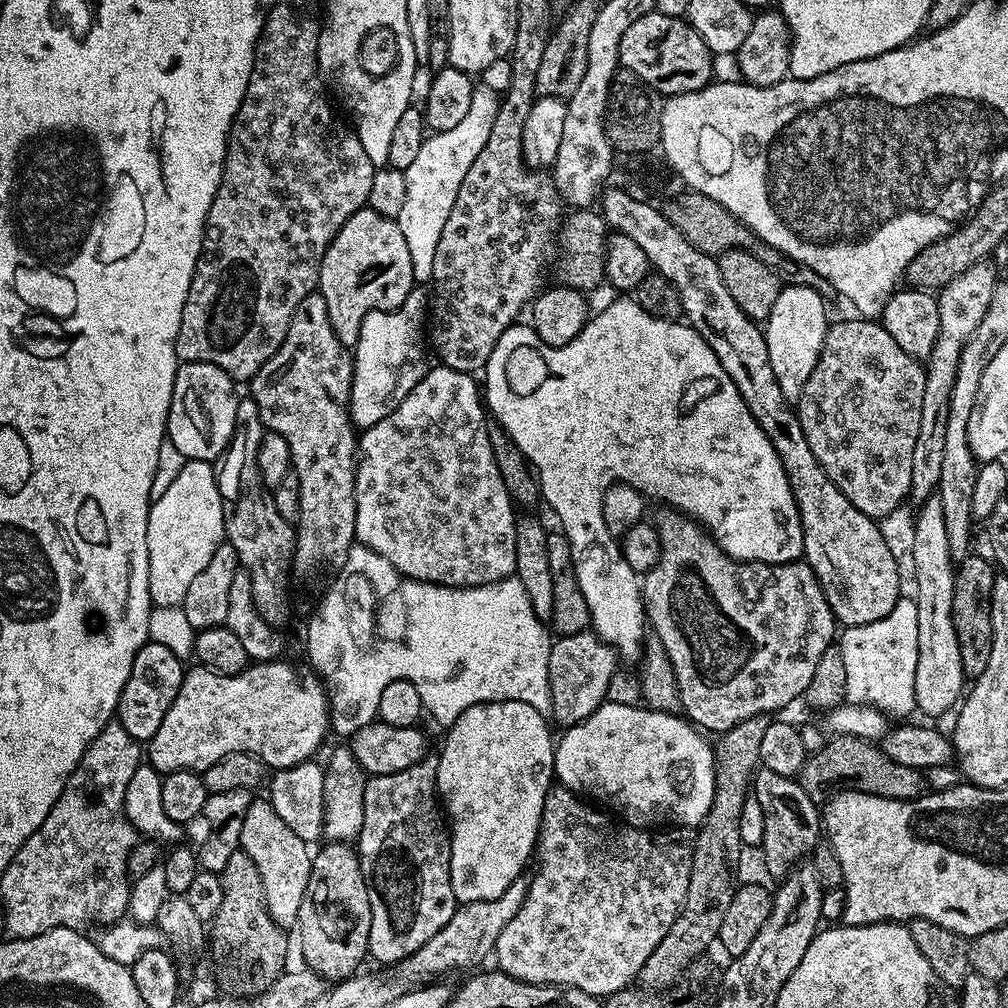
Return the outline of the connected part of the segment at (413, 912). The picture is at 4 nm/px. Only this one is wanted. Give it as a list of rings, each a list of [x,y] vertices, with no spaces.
[[[426,754],[414,766],[398,774],[368,776],[362,802],[362,830],[358,837],[358,855],[362,878],[370,894],[370,938],[368,956],[380,964],[395,966],[422,946],[456,912],[458,901],[450,882],[450,839],[436,791],[438,759]]]

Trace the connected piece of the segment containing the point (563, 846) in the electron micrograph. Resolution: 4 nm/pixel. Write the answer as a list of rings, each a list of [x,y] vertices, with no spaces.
[[[553,786],[546,794],[546,802],[540,819],[540,833],[536,839],[534,864],[537,864],[536,873],[528,880],[528,893],[514,918],[506,922],[502,934],[498,934],[498,942],[494,949],[495,967],[512,976],[515,980],[521,980],[527,984],[559,984],[562,988],[577,988],[586,994],[597,998],[613,996],[629,987],[639,977],[642,966],[650,954],[666,938],[670,926],[674,926],[674,918],[680,912],[686,898],[686,890],[690,882],[690,866],[692,865],[692,845],[694,836],[689,829],[683,826],[673,827],[673,832],[664,832],[661,836],[655,836],[655,831],[634,828],[630,824],[617,822],[607,811],[599,812],[591,803],[585,802],[577,793],[571,792],[563,786]]]

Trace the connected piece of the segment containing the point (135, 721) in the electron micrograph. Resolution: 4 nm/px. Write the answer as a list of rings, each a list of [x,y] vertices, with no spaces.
[[[149,642],[142,646],[142,650],[138,650],[138,654],[134,658],[134,666],[130,666],[130,678],[126,678],[126,686],[120,695],[118,722],[124,727],[126,734],[130,734],[141,742],[147,742],[154,734],[158,734],[158,726],[162,726],[162,718],[166,718],[166,710],[170,710],[170,706],[182,686],[185,671],[186,668],[182,661],[174,654],[170,654],[170,650],[166,650],[166,646],[158,646]]]

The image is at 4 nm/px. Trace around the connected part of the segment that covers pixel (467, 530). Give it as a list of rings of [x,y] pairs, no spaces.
[[[443,366],[429,367],[424,376],[398,402],[398,406],[382,422],[363,429],[358,440],[358,455],[356,458],[356,540],[374,550],[390,562],[404,576],[411,580],[421,580],[431,584],[441,584],[447,588],[473,588],[483,584],[493,584],[499,580],[507,580],[516,571],[514,558],[514,538],[516,537],[517,513],[514,503],[508,496],[506,486],[503,485],[502,475],[499,474],[498,465],[494,460],[494,450],[490,446],[490,437],[487,433],[489,417],[486,415],[486,405],[482,399],[481,389],[471,375],[459,372],[453,368]]]

